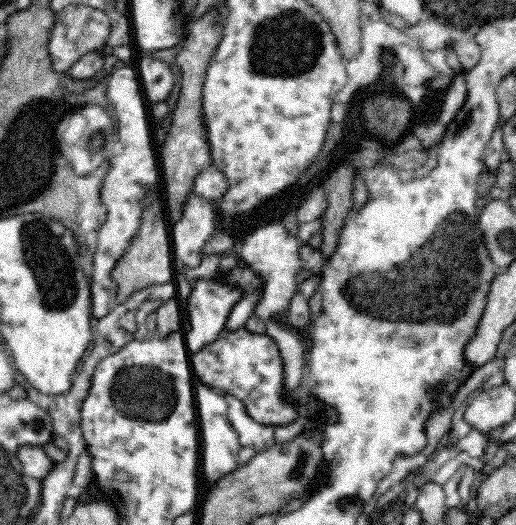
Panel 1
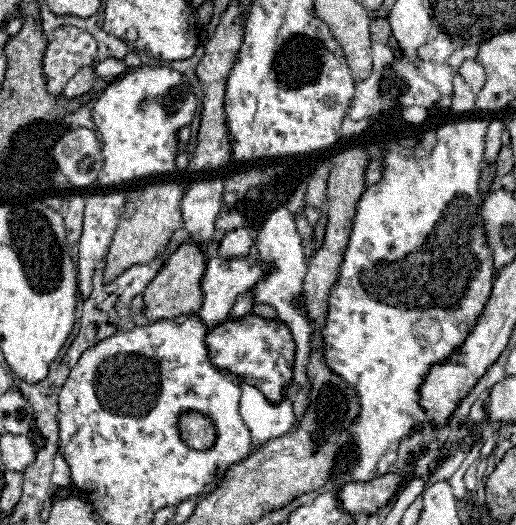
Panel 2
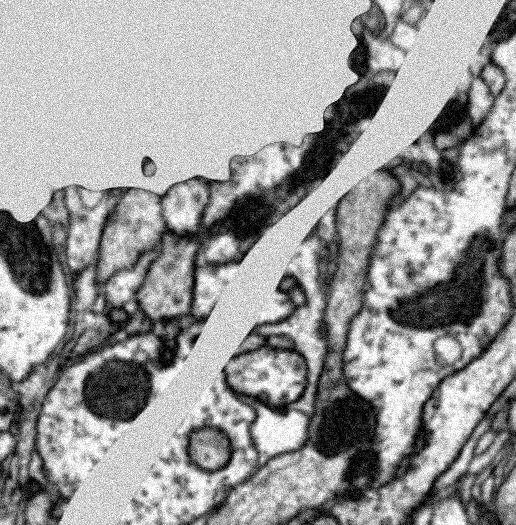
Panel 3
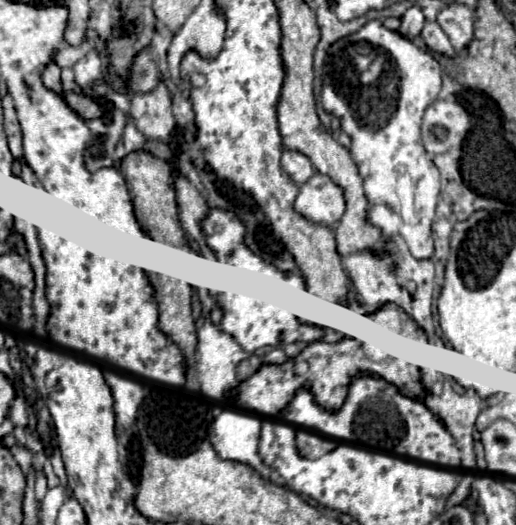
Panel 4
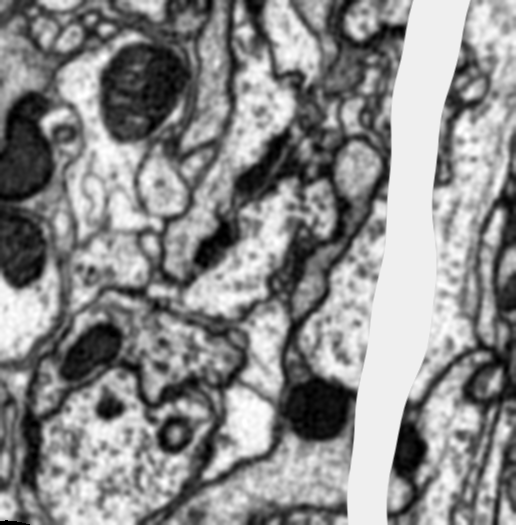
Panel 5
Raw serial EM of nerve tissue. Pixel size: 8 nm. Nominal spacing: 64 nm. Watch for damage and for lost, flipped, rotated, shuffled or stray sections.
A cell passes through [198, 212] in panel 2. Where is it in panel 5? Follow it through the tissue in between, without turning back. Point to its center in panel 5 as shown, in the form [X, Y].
[160, 190]

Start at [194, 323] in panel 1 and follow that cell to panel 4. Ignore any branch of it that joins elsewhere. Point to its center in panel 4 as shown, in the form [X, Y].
[258, 319]

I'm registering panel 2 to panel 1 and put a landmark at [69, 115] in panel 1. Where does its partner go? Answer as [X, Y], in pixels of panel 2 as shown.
[63, 136]

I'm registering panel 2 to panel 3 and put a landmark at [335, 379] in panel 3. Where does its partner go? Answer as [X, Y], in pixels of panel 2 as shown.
[318, 356]

